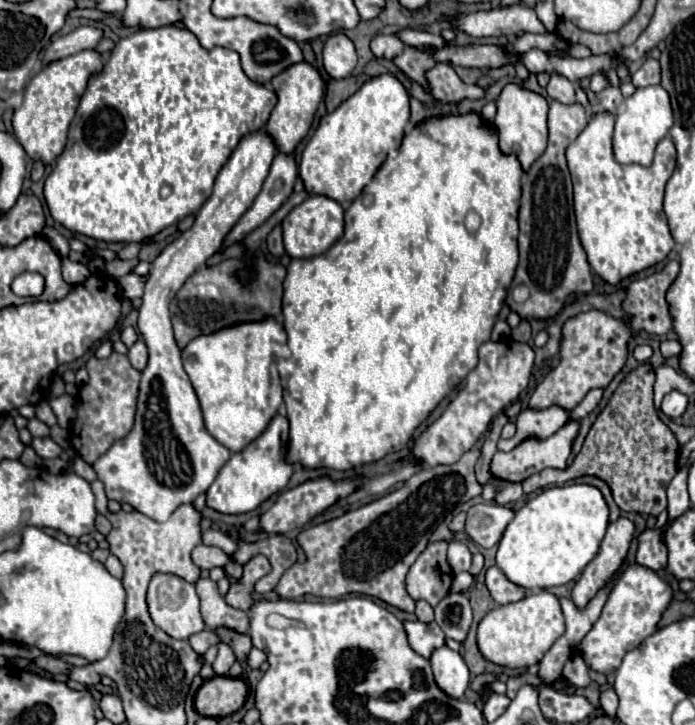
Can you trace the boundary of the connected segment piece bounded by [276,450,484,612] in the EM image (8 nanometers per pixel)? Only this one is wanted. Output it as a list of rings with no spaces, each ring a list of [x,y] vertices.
[[[468,450],[456,464],[422,468],[402,488],[374,500],[344,516],[300,532],[298,542],[306,552],[304,564],[290,566],[276,590],[282,598],[304,594],[340,598],[344,594],[366,594],[380,598],[400,610],[414,612],[414,600],[406,594],[404,578],[408,568],[426,548],[434,528],[456,508],[482,494],[482,484],[474,476],[480,450]]]

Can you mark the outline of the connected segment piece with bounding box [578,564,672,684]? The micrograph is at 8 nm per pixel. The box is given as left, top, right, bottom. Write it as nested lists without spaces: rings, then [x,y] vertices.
[[[632,564],[618,578],[616,586],[612,588],[612,592],[608,596],[608,602],[602,610],[600,620],[586,634],[578,652],[584,656],[584,660],[590,668],[606,674],[608,682],[612,684],[614,672],[620,666],[626,652],[634,650],[646,636],[650,636],[658,630],[656,624],[670,602],[672,602],[672,588],[666,582],[662,582],[656,572],[642,568],[638,564]]]

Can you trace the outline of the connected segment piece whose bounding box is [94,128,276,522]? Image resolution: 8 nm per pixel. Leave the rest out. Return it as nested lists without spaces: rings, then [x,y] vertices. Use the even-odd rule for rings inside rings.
[[[266,128],[246,134],[218,172],[212,194],[198,210],[192,228],[156,256],[148,274],[142,306],[138,310],[138,332],[148,346],[148,366],[140,380],[136,422],[128,436],[116,440],[110,450],[94,462],[94,470],[104,482],[110,500],[120,504],[128,502],[134,510],[156,522],[166,522],[180,504],[192,502],[198,494],[206,492],[232,454],[204,428],[196,392],[182,368],[180,348],[172,334],[168,304],[186,278],[222,248],[230,228],[234,228],[262,190],[274,156],[276,142]]]

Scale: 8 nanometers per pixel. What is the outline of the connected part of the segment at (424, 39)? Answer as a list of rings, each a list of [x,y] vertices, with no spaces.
[[[404,30],[398,36],[408,46],[434,46],[434,48],[448,46],[448,42],[440,34],[430,34],[424,30]]]

